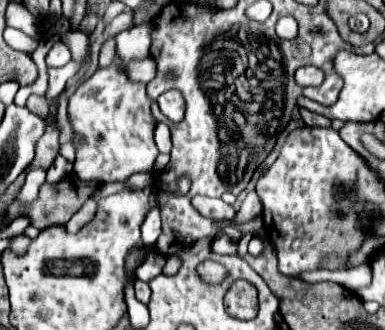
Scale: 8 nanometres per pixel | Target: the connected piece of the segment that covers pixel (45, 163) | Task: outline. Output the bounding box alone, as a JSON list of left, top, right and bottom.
[30,122,58,168]

